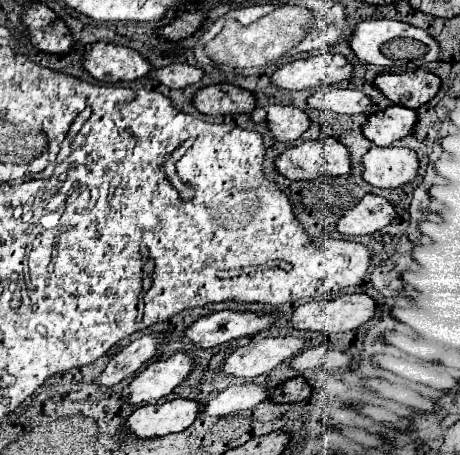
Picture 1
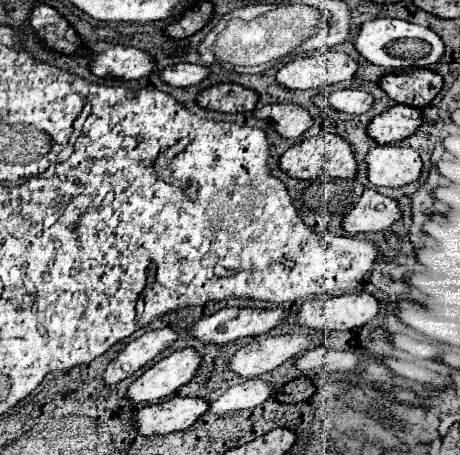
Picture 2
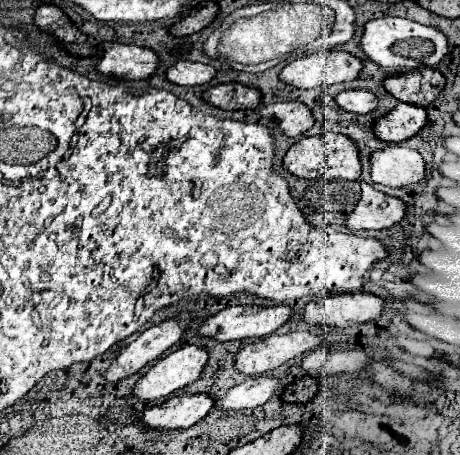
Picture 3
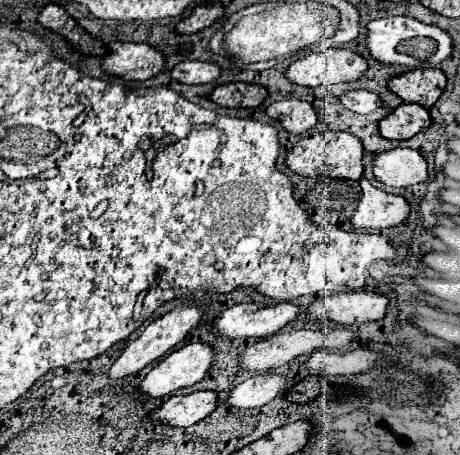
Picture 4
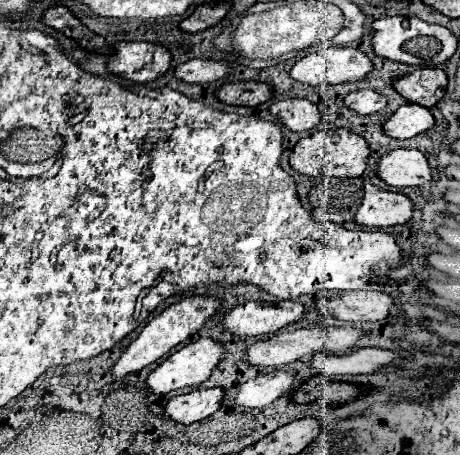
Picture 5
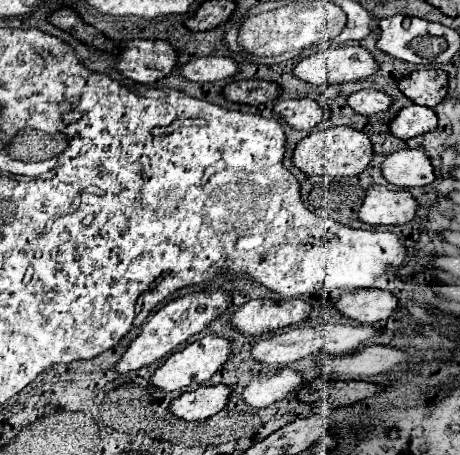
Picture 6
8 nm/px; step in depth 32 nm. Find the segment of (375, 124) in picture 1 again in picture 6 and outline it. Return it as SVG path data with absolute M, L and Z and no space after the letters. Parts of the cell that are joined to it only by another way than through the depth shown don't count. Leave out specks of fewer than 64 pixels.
M410 104L398 112L398 116L390 122L390 132L402 140L410 140L414 136L432 132L438 128L438 116L434 110Z

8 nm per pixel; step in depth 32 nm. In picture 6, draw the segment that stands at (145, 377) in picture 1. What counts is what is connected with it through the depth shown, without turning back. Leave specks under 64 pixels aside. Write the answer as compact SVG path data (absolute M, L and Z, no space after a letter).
M204 336L192 344L188 344L186 348L174 352L152 376L152 384L162 388L162 390L180 390L180 388L196 388L202 382L210 380L218 368L232 356L232 340L222 338L222 336Z

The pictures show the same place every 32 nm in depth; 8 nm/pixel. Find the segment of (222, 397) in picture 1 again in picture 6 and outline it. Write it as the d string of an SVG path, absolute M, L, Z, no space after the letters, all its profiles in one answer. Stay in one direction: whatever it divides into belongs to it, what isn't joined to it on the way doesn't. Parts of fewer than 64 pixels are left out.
M286 366L274 374L260 376L256 380L252 380L246 386L246 390L242 392L242 398L248 406L264 408L264 406L270 406L270 404L282 400L284 396L288 396L290 392L294 392L302 386L304 386L302 372Z

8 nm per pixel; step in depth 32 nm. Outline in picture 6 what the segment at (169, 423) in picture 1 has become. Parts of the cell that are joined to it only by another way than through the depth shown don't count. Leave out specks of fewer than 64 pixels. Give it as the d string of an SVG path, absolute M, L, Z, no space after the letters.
M226 384L200 386L194 388L170 404L174 416L184 420L204 420L212 414L218 414L220 408L226 408L230 402L232 390Z

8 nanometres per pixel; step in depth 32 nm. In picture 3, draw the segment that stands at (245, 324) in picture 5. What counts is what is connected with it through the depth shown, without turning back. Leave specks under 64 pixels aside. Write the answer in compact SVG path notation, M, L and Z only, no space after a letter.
M278 304L270 308L260 306L230 306L216 316L204 320L198 328L200 336L216 340L240 340L240 338L264 338L284 326L294 314L292 306Z

